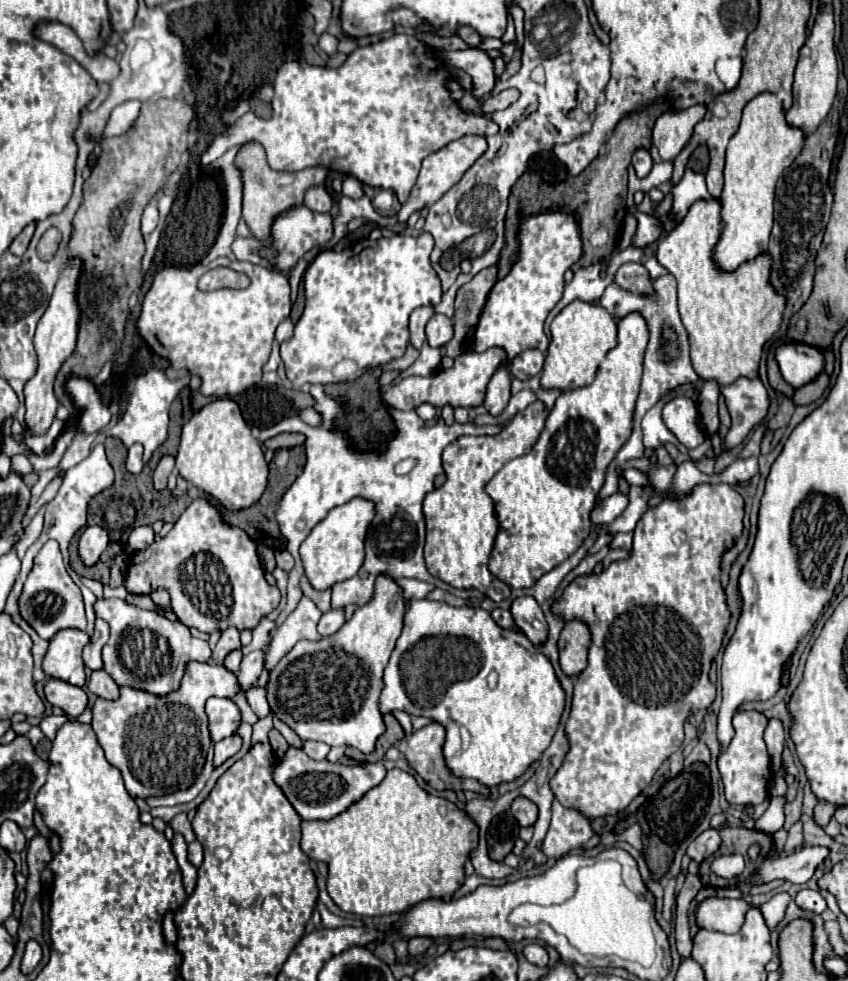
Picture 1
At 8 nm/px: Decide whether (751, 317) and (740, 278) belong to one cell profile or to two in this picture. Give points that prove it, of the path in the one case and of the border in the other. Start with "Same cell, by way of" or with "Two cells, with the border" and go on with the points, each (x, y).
Same cell, by way of (751, 293)

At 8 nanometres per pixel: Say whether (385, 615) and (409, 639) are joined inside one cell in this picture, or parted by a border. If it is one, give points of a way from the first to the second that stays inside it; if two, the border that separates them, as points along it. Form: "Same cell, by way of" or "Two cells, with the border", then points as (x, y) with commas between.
Two cells, with the border (383, 714), (380, 712), (379, 699), (384, 689), (384, 670), (390, 661), (396, 647), (396, 642), (400, 634), (402, 634), (407, 601)

